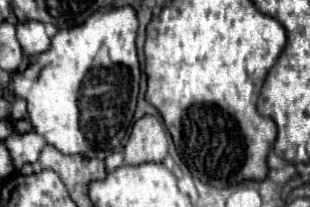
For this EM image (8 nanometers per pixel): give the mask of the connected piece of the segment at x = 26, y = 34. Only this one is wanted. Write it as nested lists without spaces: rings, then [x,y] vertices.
[[[25,21],[17,25],[17,39],[27,55],[37,55],[49,49],[49,35],[41,21]]]

